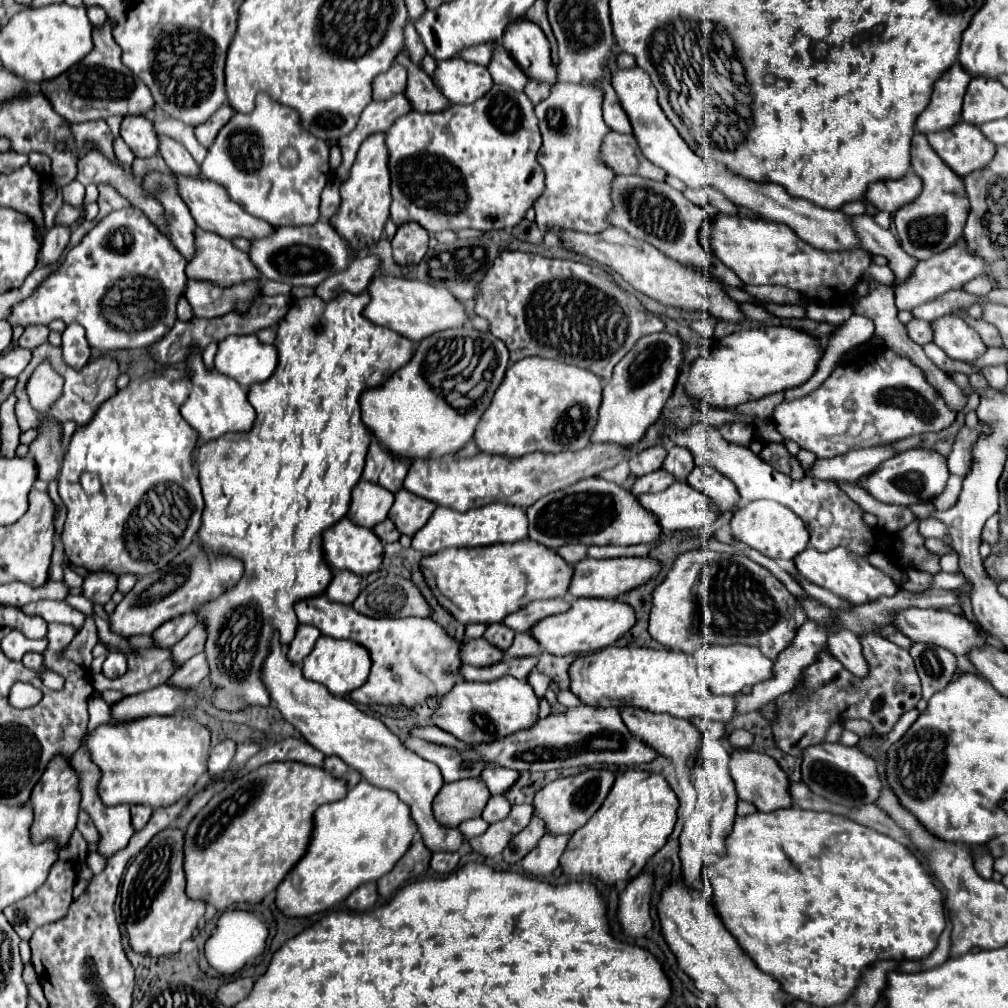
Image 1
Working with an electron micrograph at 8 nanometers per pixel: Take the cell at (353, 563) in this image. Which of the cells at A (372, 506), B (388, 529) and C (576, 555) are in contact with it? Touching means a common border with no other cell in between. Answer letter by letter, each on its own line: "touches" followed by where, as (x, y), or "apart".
A: touches (356, 525)
B: touches (377, 537)
C: apart

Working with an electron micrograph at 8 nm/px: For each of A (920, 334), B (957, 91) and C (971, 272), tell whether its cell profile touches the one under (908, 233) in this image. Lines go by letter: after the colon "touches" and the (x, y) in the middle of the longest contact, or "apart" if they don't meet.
A: apart
B: touches (920, 133)
C: touches (940, 251)

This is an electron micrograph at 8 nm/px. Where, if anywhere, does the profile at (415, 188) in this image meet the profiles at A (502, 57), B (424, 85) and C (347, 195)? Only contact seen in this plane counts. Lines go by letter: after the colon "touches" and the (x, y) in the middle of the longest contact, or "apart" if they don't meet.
A: touches (509, 87)
B: touches (432, 112)
C: touches (390, 173)

